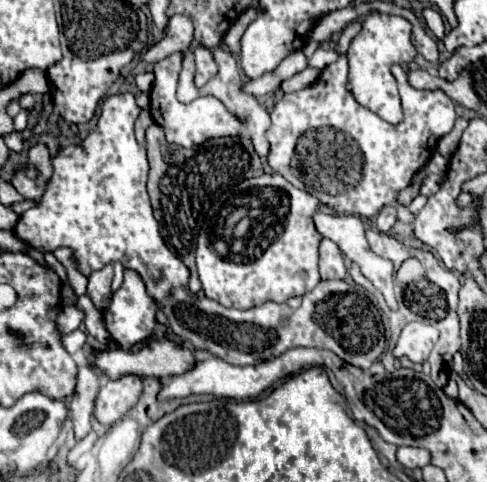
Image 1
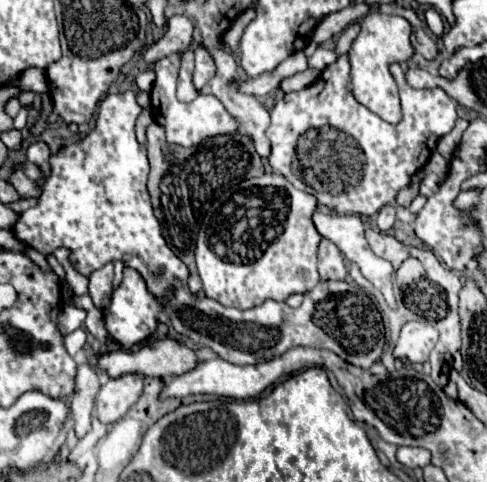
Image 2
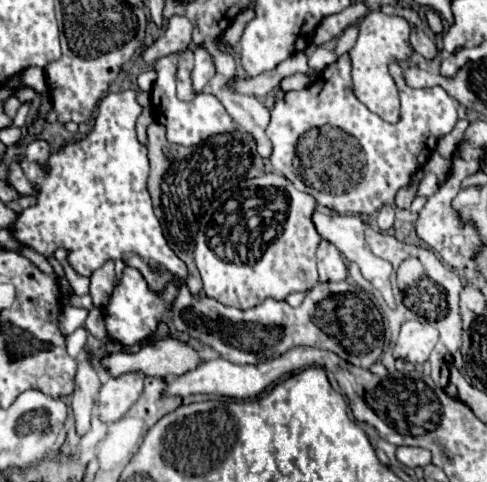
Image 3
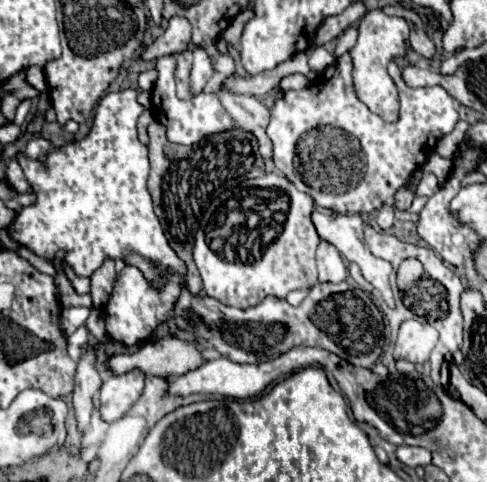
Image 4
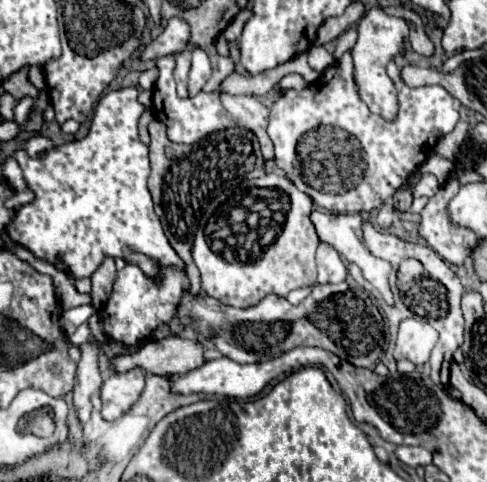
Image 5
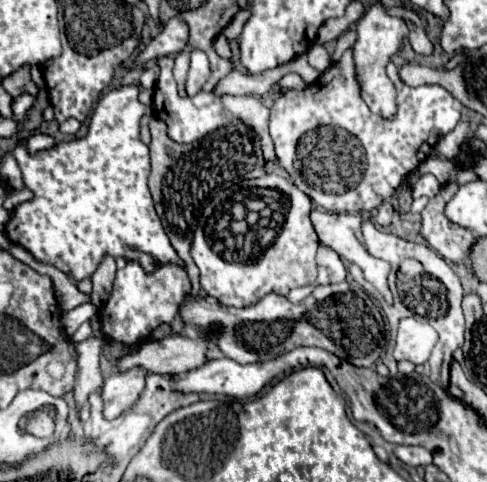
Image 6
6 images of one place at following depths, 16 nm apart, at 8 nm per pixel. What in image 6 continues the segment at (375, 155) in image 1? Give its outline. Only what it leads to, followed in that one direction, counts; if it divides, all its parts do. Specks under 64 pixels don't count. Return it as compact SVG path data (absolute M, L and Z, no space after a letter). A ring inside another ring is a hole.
M346 50L314 84L308 84L304 90L286 90L274 102L268 132L276 148L276 164L288 172L296 188L308 194L316 206L330 212L372 212L392 198L394 190L408 178L408 174L430 156L438 138L458 124L462 104L442 86L410 88L400 80L398 70L392 70L392 82L398 90L398 114L392 120L384 120L378 114L372 114L360 98L352 50Z

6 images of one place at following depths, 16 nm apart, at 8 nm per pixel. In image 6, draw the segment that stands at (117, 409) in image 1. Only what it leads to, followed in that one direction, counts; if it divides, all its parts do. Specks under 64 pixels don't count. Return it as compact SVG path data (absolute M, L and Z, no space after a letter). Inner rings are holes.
M132 368L126 372L116 372L106 378L102 386L102 402L104 402L104 418L114 420L122 412L130 410L136 400L140 398L140 392L144 390L144 368Z

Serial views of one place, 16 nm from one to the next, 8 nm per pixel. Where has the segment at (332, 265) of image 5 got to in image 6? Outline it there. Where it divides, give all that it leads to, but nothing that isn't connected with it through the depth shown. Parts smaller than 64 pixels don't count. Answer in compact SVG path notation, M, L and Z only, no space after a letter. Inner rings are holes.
M320 244L316 262L318 262L318 284L332 284L332 282L346 280L348 270L346 270L344 262L340 260L340 256L332 248Z

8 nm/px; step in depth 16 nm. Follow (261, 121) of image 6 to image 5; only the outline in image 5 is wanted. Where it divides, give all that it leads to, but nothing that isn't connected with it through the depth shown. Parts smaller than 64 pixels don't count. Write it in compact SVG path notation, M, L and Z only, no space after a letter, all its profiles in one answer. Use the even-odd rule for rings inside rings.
M220 92L220 100L224 108L234 116L234 122L258 136L260 152L264 160L272 160L272 140L268 140L268 116L270 110L254 96L234 96L228 92Z

